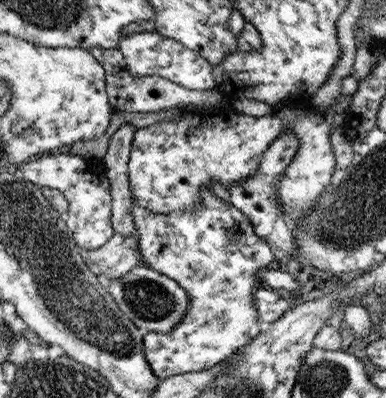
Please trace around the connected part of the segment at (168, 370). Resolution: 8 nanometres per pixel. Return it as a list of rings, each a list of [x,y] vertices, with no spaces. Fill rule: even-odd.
[[[210,188],[202,190],[200,195],[199,207],[193,207],[190,212],[188,209],[181,209],[173,213],[152,213],[147,208],[131,203],[143,263],[148,268],[176,280],[191,299],[186,315],[170,333],[144,332],[144,357],[159,379],[210,369],[233,355],[238,347],[242,347],[260,335],[265,327],[259,320],[255,306],[257,284],[255,272],[258,269],[264,269],[273,261],[272,249],[264,238],[255,234],[251,221],[237,207],[216,198],[210,193]]]

